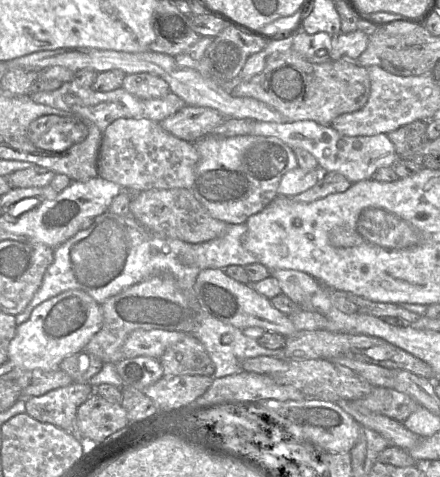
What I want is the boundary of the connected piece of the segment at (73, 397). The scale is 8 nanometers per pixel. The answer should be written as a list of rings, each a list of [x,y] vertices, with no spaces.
[[[73,382],[41,396],[26,398],[25,413],[41,423],[55,425],[76,439],[81,439],[76,421],[77,410],[93,392],[94,388],[89,383]]]

